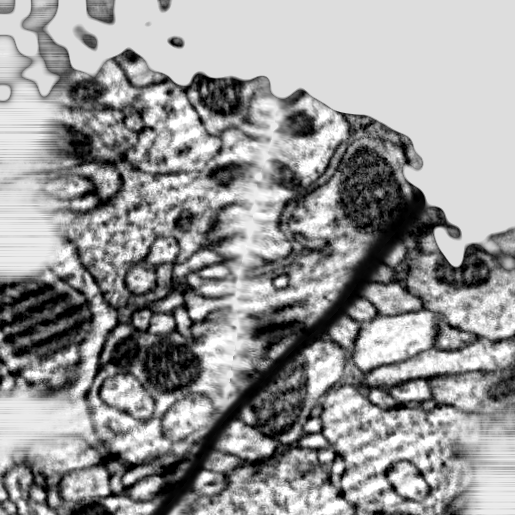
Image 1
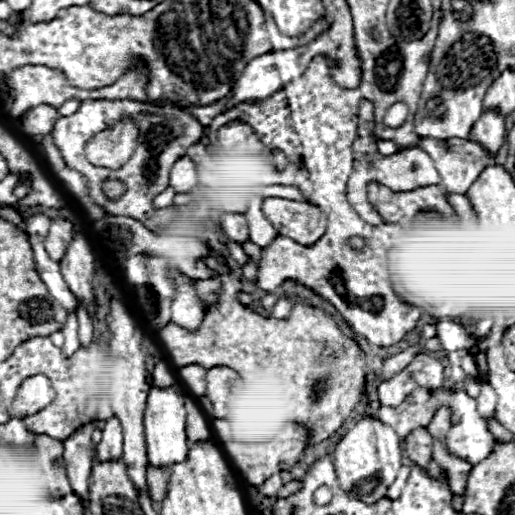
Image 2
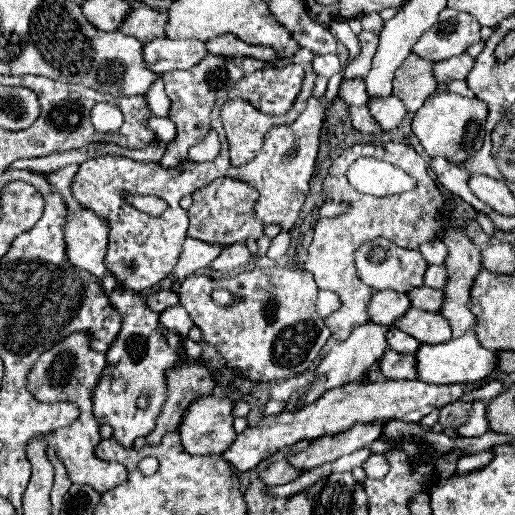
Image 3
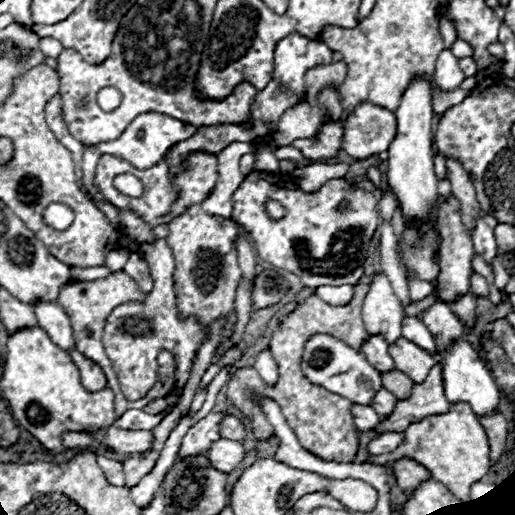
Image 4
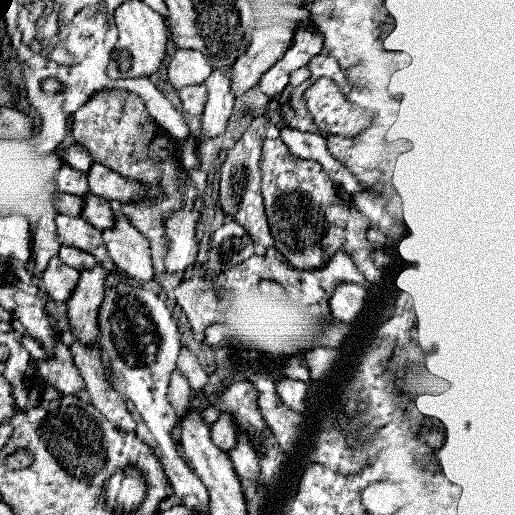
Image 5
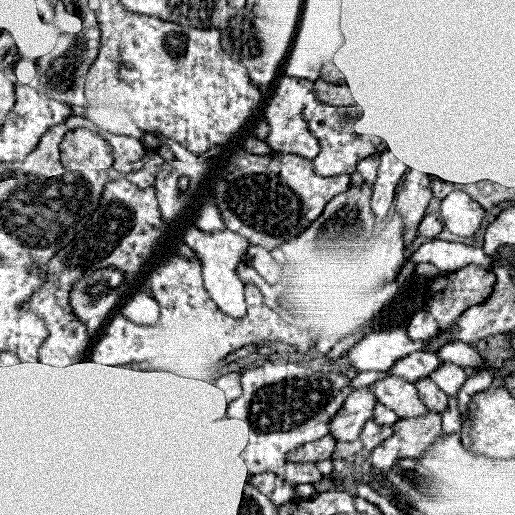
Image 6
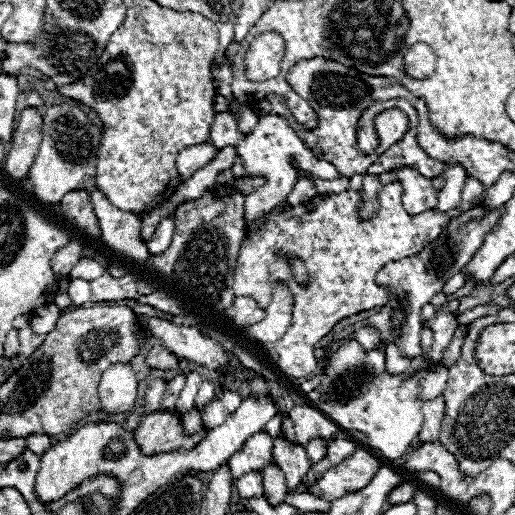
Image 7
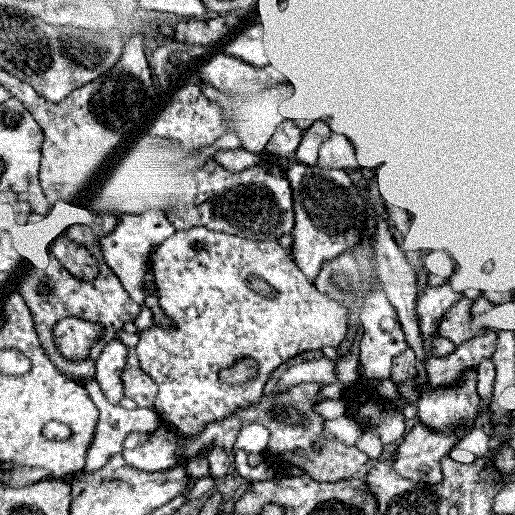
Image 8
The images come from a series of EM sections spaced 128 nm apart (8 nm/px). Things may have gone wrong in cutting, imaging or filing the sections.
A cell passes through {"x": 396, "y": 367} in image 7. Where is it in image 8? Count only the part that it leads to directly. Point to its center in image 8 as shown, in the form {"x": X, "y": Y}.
{"x": 329, "y": 409}

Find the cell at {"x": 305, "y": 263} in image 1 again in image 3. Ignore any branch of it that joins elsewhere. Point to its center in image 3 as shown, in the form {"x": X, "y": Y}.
{"x": 409, "y": 219}

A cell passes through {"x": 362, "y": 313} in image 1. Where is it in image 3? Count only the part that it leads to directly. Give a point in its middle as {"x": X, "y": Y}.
{"x": 398, "y": 341}

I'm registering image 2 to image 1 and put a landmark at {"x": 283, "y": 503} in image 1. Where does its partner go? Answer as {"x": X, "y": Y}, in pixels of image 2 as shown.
{"x": 10, "y": 279}

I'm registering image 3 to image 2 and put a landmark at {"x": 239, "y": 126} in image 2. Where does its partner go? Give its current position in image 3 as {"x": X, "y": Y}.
{"x": 118, "y": 265}

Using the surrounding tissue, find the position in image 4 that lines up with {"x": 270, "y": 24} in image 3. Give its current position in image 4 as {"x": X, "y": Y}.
{"x": 72, "y": 401}

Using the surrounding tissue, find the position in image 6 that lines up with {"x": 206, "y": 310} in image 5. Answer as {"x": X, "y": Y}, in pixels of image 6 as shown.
{"x": 261, "y": 336}

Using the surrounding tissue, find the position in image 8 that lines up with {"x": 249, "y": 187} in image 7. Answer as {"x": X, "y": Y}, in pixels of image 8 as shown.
{"x": 159, "y": 228}

